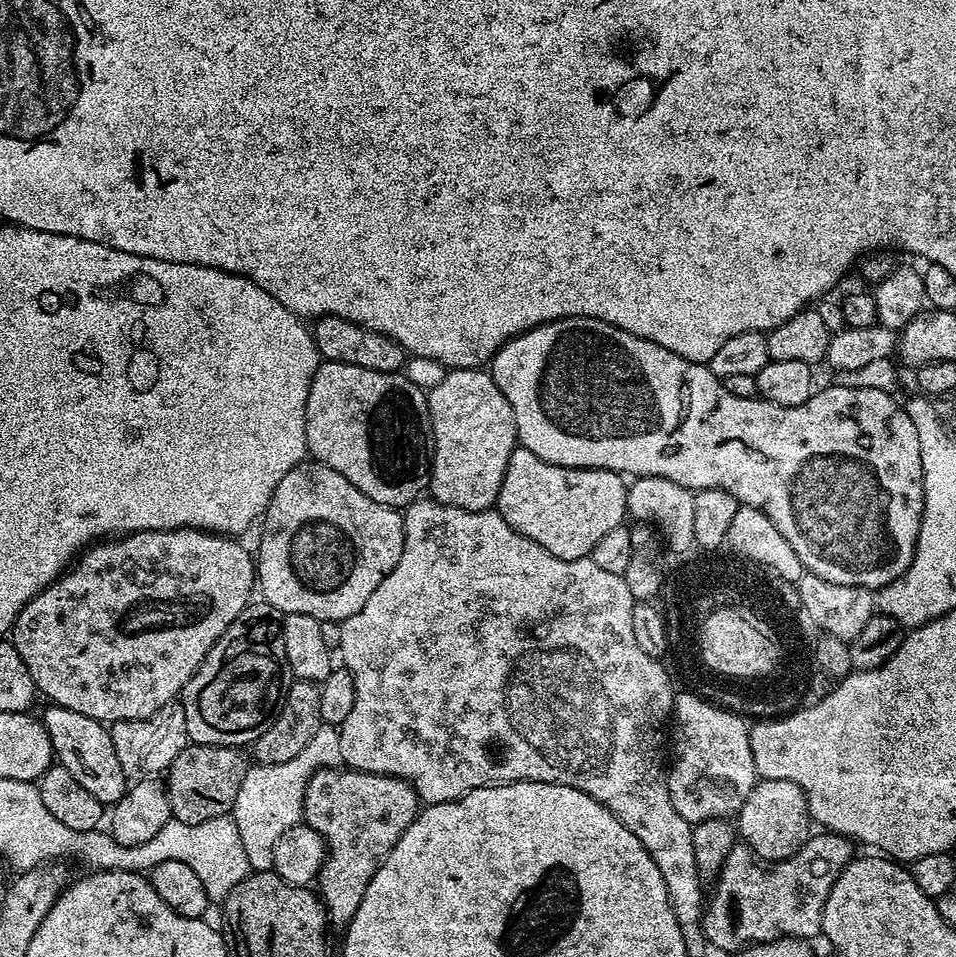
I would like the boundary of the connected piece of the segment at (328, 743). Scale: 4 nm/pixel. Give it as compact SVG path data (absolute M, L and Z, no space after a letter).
M321 724L314 737L306 744L305 749L292 758L290 762L280 764L254 764L244 773L240 780L238 794L232 807L232 817L238 826L239 837L242 838L243 849L249 867L253 871L269 871L273 864L273 850L278 838L296 823L303 819L305 787L308 780L321 768L337 768L343 765L340 733L333 725Z

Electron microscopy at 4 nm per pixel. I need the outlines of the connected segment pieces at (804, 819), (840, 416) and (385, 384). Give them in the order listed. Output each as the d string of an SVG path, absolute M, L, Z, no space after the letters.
M766 780L757 782L739 810L738 836L764 862L785 860L807 842L810 829L808 799L794 782Z
M567 316L561 320L551 320L518 334L513 340L507 340L492 355L490 371L498 390L506 394L506 402L510 402L514 410L519 447L530 449L547 464L563 468L605 468L611 472L627 474L632 478L661 476L670 478L670 482L678 482L678 486L689 490L701 488L726 490L734 494L734 498L739 500L741 505L757 508L762 514L766 514L766 518L770 518L770 522L774 522L774 526L778 526L782 538L786 538L786 542L790 542L790 546L794 549L794 554L798 554L798 562L802 562L805 573L826 578L826 582L834 582L840 586L858 586L869 590L885 588L907 570L914 558L924 509L922 450L915 419L911 415L908 417L896 405L895 398L888 396L889 393L885 390L839 386L822 389L821 387L813 391L809 400L802 402L802 406L789 408L759 398L755 400L734 398L734 394L726 390L724 381L717 378L708 369L707 364L690 362L654 342L646 342L646 338L626 334L626 330L618 330L618 326L589 316Z
M324 360L323 363L317 367L314 378L310 382L310 390L306 398L306 414L304 417L306 418L306 442L308 443L309 453L311 453L319 463L338 470L338 474L342 474L342 478L346 478L354 486L358 486L358 490L362 490L362 494L366 494L366 498L374 498L374 502L385 504L397 510L403 510L407 508L412 501L421 499L423 492L420 491L422 491L423 488L425 491L425 489L429 487L432 421L428 418L428 398L425 389L422 390L414 381L407 380L404 374L366 370L362 366L350 366L342 362Z

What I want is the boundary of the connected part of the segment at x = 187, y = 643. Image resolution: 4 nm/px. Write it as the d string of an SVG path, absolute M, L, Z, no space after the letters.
M172 528L169 532L129 532L121 535L119 538L108 538L103 543L96 542L87 550L79 553L78 559L52 584L47 588L43 588L29 604L25 604L22 611L16 615L16 623L10 629L10 639L12 644L18 650L18 654L22 654L22 662L26 662L26 666L30 669L30 678L34 678L36 683L37 693L41 697L49 696L49 701L52 704L62 706L66 710L78 710L78 714L86 714L86 718L94 718L95 720L103 720L105 724L111 726L117 724L119 720L141 720L150 714L154 714L158 710L162 710L162 706L173 703L187 688L190 678L200 668L200 663L206 658L206 654L210 654L212 647L218 642L218 638L222 638L222 634L234 622L234 618L238 618L238 614L242 614L242 610L247 608L250 603L248 595L254 592L254 585L257 583L256 565L254 556L251 551L247 552L242 545L239 544L239 539L233 538L228 534L217 534L215 532L206 532L196 528Z

